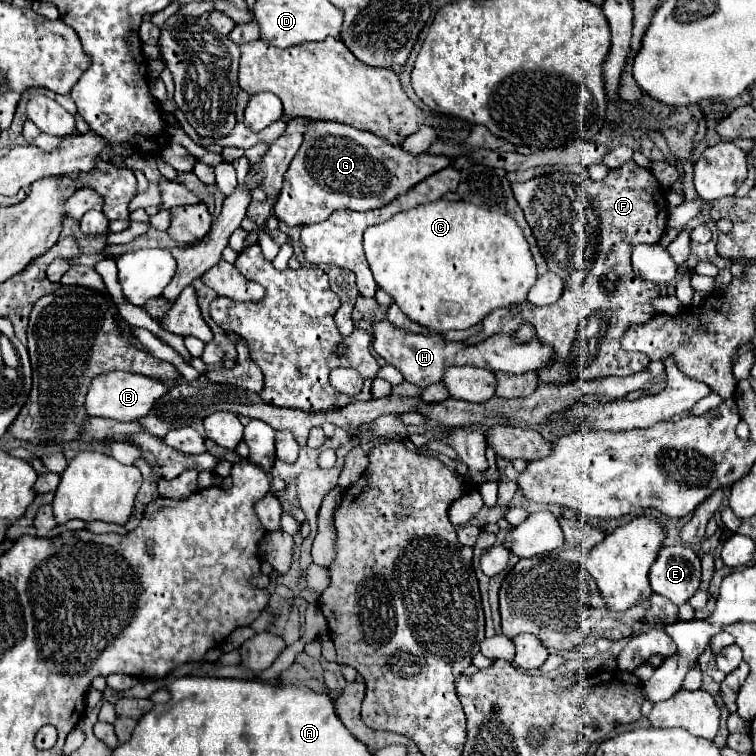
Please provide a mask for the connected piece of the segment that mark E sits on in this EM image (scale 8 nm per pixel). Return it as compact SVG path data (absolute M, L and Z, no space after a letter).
M663 546L651 566L649 580L653 592L667 596L675 606L681 606L699 588L701 560L689 546Z

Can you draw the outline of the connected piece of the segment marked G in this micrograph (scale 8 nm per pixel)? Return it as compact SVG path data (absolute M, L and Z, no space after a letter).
M317 120L307 126L303 144L285 172L283 188L275 202L275 214L287 226L307 226L307 224L317 224L317 222L327 220L335 210L341 210L341 208L373 210L373 208L385 206L399 194L413 188L423 178L447 168L449 164L451 164L449 158L443 154L423 152L423 154L413 156L413 154L405 152L401 146L391 146L389 142L377 138L371 132L363 132L363 130L357 130L357 128L339 124L339 122Z

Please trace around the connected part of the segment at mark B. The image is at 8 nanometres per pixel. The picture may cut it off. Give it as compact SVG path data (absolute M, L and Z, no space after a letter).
M107 372L107 374L101 374L93 380L93 384L87 392L85 408L87 408L89 416L131 422L131 420L143 418L143 414L149 414L149 410L155 406L155 402L168 391L169 384L149 378L149 376L127 374L127 372Z

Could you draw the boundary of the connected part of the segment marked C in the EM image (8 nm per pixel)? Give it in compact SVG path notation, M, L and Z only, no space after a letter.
M441 198L399 212L381 224L369 226L365 230L363 246L375 282L395 300L403 314L411 322L441 334L479 324L495 308L525 302L529 288L537 280L535 260L517 222L507 214L491 212L471 202L451 202Z

